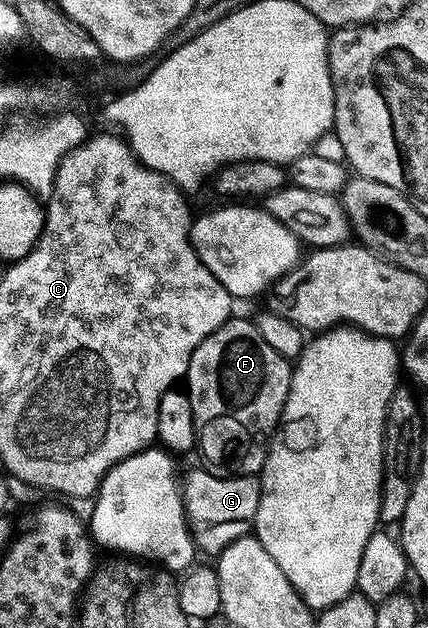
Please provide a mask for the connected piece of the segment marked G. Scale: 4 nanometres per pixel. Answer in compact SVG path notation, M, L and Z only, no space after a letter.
M209 468L194 469L185 474L182 502L186 508L186 521L199 550L211 555L223 553L236 539L247 536L254 528L256 511L260 507L262 482L257 476L220 477Z

